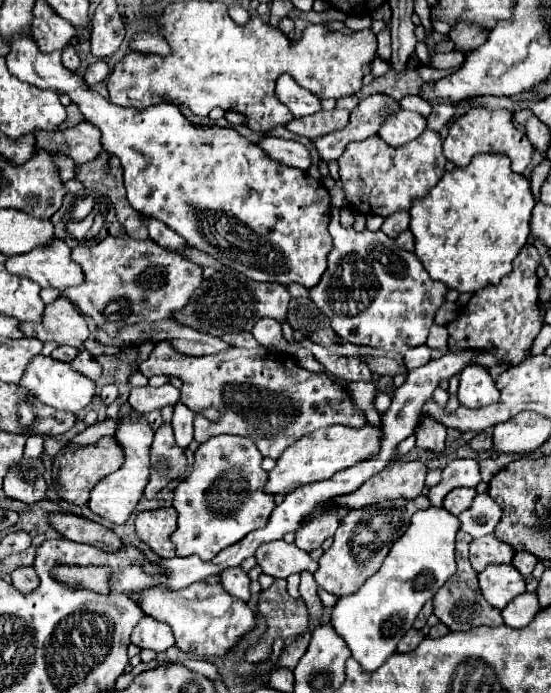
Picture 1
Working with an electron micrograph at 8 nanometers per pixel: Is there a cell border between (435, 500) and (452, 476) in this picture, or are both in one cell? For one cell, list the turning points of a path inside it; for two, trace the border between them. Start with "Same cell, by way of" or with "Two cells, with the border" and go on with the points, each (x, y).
Same cell, by way of (443, 487)

